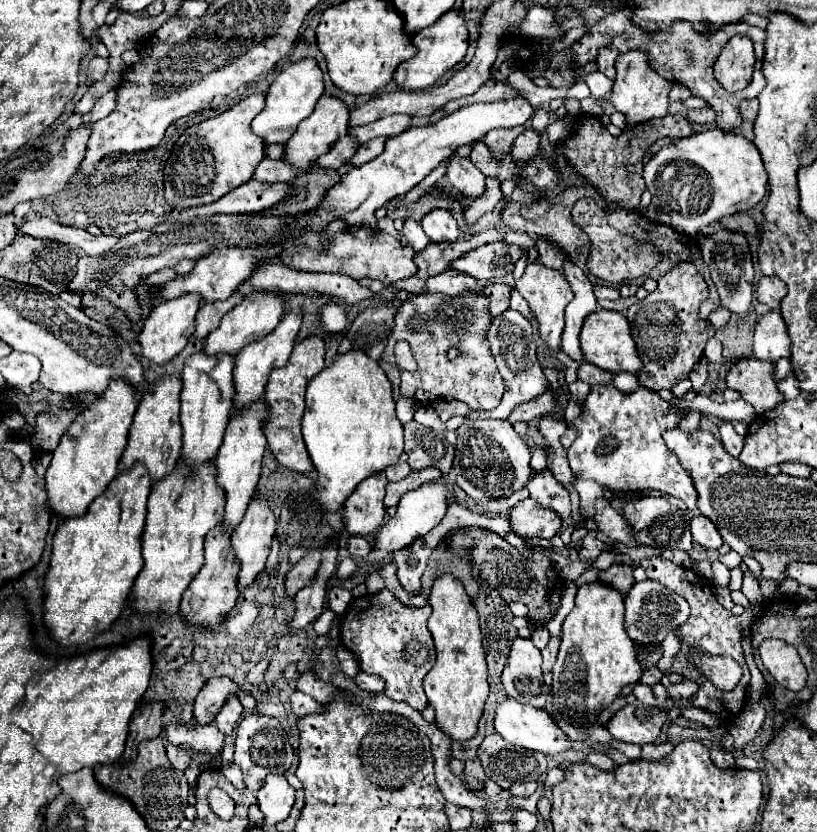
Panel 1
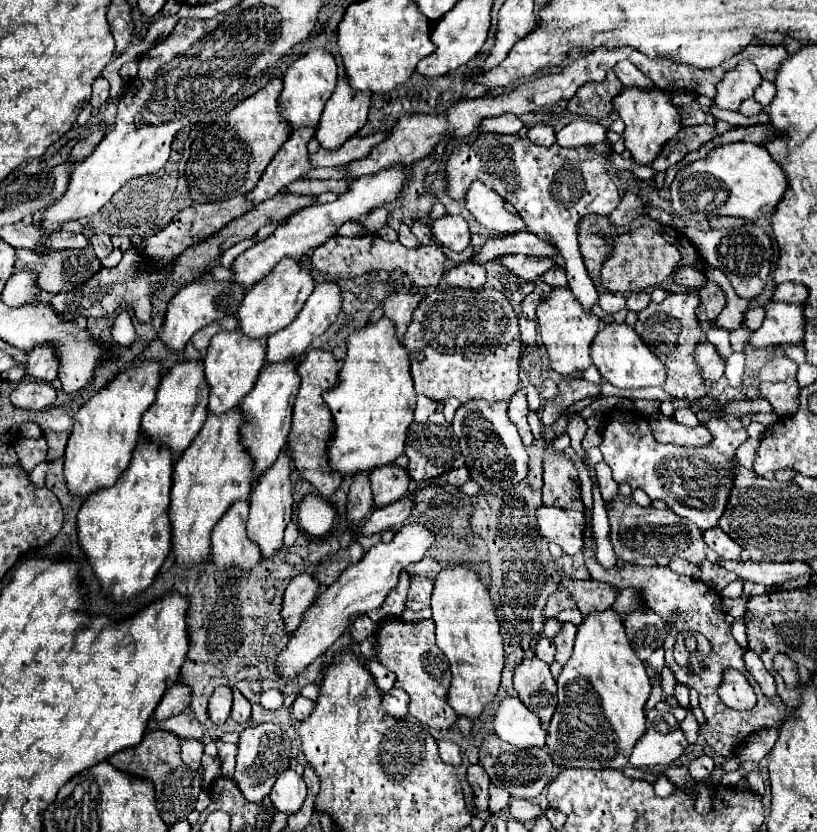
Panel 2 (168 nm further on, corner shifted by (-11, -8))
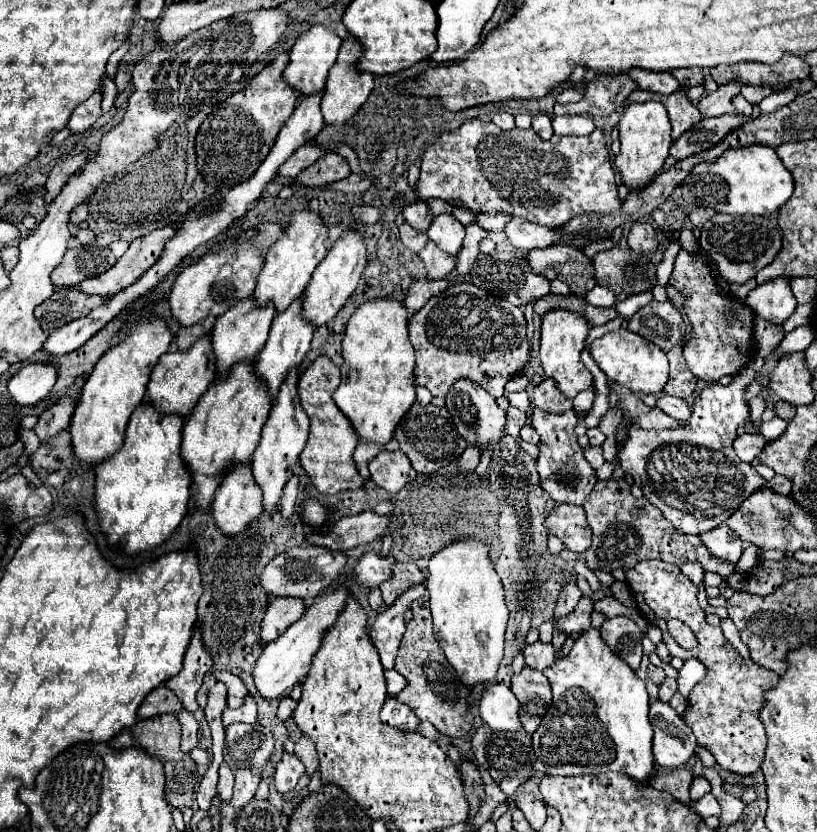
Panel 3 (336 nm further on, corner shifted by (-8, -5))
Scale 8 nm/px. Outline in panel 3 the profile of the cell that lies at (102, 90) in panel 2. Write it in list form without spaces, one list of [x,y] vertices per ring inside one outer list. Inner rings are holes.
[[[94,92],[88,100],[84,100],[76,112],[72,112],[66,128],[70,130],[70,134],[84,134],[86,130],[92,128],[92,124],[100,118],[100,102],[102,102],[102,94]]]

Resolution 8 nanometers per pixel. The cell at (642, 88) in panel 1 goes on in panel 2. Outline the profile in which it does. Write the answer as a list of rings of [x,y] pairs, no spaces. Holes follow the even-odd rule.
[[[625,87],[619,95],[615,95],[615,99],[611,101],[613,109],[619,113],[619,117],[625,123],[625,147],[631,151],[633,159],[639,165],[647,165],[651,163],[665,141],[673,139],[677,135],[677,131],[681,129],[681,115],[677,105],[671,99],[671,93],[665,93],[663,89],[637,89],[637,87]]]

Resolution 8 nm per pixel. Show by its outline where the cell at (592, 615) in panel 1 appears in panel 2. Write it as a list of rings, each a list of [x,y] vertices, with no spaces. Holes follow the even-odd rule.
[[[591,611],[583,623],[579,625],[575,637],[575,649],[567,665],[563,667],[557,679],[557,711],[549,725],[547,749],[561,767],[577,767],[577,769],[623,769],[629,765],[629,755],[637,739],[645,731],[645,713],[643,705],[651,693],[651,681],[645,671],[645,663],[639,661],[635,649],[623,627],[623,617],[613,611]]]

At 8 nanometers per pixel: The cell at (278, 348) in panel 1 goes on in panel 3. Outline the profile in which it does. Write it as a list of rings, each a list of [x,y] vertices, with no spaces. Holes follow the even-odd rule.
[[[352,226],[338,238],[338,242],[334,242],[334,246],[328,250],[326,258],[318,264],[316,272],[312,274],[312,280],[310,280],[308,288],[304,290],[304,300],[302,300],[304,316],[314,326],[322,326],[328,320],[332,320],[336,316],[336,312],[346,304],[346,300],[354,292],[354,288],[358,286],[358,280],[360,280],[366,264],[368,264],[368,258],[366,258],[364,234],[358,230],[358,226]]]

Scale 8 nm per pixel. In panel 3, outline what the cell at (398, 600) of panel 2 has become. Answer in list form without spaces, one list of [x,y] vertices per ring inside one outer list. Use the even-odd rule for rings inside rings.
[[[396,562],[392,566],[392,576],[382,582],[384,586],[380,588],[382,590],[382,598],[386,604],[394,604],[396,598],[400,594],[404,594],[408,588],[412,586],[418,586],[418,584],[424,584],[426,578],[424,574],[418,570],[416,564],[404,564],[404,562]]]

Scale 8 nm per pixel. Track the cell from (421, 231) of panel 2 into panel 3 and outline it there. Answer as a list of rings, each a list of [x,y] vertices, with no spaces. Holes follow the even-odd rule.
[[[422,200],[404,206],[404,212],[402,214],[404,214],[406,222],[412,224],[412,228],[416,228],[420,232],[426,232],[426,228],[430,226],[430,222],[434,218],[432,212],[430,212],[430,206],[426,202],[422,202]]]

